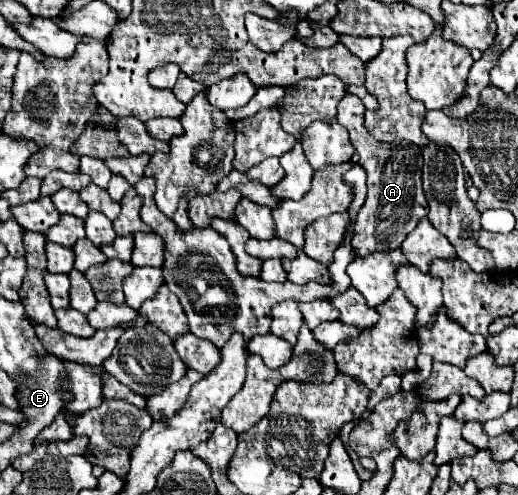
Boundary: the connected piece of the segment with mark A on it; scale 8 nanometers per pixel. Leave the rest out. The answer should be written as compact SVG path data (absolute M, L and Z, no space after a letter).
M345 94L337 106L337 120L349 130L351 144L357 150L359 164L367 172L367 200L357 212L351 248L355 258L365 258L371 252L393 252L401 248L405 236L429 214L429 206L421 188L421 148L411 142L379 142L375 140L365 124L365 106L353 96Z

